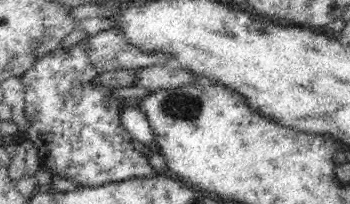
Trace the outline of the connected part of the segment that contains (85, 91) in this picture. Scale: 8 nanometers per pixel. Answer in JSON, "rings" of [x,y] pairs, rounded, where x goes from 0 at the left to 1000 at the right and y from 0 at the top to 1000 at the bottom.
{"rings":[[[226,206],[191,240],[177,240],[174,230],[180,230],[177,216],[154,235],[143,265],[123,275],[120,289],[111,289],[91,333],[86,333],[86,343],[60,377],[69,426],[74,426],[74,471],[69,471],[69,554],[74,554],[80,608],[74,608],[74,623],[60,642],[57,676],[74,676],[97,701],[97,721],[109,730],[106,750],[111,755],[114,819],[126,824],[126,833],[140,833],[149,858],[206,882],[223,907],[257,907],[260,917],[380,873],[429,873],[446,853],[457,853],[460,843],[446,838],[440,819],[429,809],[414,755],[406,755],[400,740],[383,730],[377,706],[383,681],[371,672],[371,652],[360,642],[360,627],[349,618],[343,559],[346,539],[354,529],[354,480],[331,485],[329,475],[320,475],[314,456],[326,441],[326,431],[314,431],[300,412],[283,412],[283,402],[266,402],[269,382],[274,382],[274,373],[286,373],[291,358],[280,358],[280,343],[269,338],[269,319],[254,314],[251,275],[246,275],[243,260],[243,206]]]}

